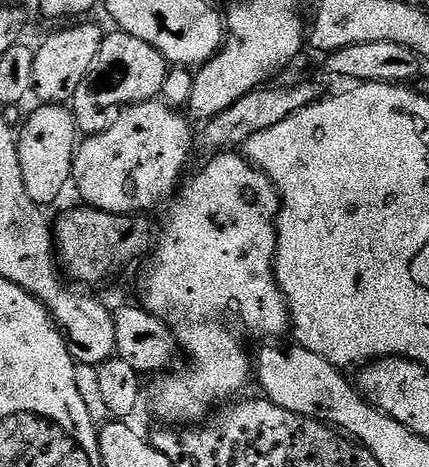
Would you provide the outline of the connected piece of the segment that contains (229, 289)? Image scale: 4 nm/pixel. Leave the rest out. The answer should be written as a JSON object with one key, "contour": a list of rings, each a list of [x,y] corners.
{"contour":[[[221,151],[218,152],[216,155],[210,156],[213,157],[210,159],[209,162],[206,163],[205,166],[202,167],[201,170],[198,171],[197,174],[194,175],[193,178],[190,179],[189,182],[186,183],[185,186],[181,189],[181,194],[178,195],[177,198],[173,201],[173,206],[169,209],[169,218],[165,221],[165,226],[160,226],[159,229],[159,236],[156,238],[155,241],[155,248],[152,250],[151,258],[153,257],[153,262],[149,265],[149,270],[145,273],[145,278],[141,281],[141,298],[139,298],[140,304],[143,306],[143,308],[149,312],[153,313],[157,316],[157,318],[163,322],[165,322],[166,325],[169,326],[169,330],[173,333],[173,338],[176,339],[180,352],[182,354],[185,353],[187,356],[190,357],[191,360],[193,360],[193,369],[181,369],[178,371],[178,373],[173,373],[174,371],[169,371],[164,374],[160,378],[161,381],[157,385],[157,390],[153,393],[153,405],[155,408],[157,408],[157,413],[161,417],[166,417],[166,422],[169,423],[201,423],[206,420],[210,416],[211,410],[216,406],[218,403],[229,403],[232,402],[234,399],[240,398],[242,396],[241,393],[244,391],[245,388],[249,385],[249,379],[251,383],[251,378],[254,376],[255,373],[255,365],[254,362],[251,360],[251,353],[249,357],[249,353],[247,350],[245,350],[245,333],[250,333],[253,337],[271,337],[267,339],[281,339],[279,337],[283,336],[284,333],[288,334],[291,329],[291,318],[289,315],[289,304],[285,301],[285,296],[283,295],[283,291],[279,287],[279,283],[277,282],[277,274],[275,272],[275,262],[277,259],[277,222],[281,215],[281,197],[277,193],[277,188],[273,186],[271,183],[271,179],[269,176],[266,175],[265,172],[263,172],[261,169],[257,168],[256,165],[250,163],[240,152],[237,151]]]}

